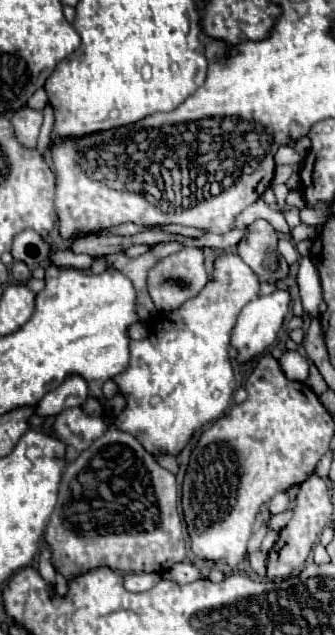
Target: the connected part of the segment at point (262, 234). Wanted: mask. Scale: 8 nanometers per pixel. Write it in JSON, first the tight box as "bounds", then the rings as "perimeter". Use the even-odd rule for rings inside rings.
{"bounds":[237,219,289,283],"perimeter":[[[257,219],[247,227],[245,237],[237,243],[239,257],[259,275],[261,281],[267,283],[277,283],[289,273],[289,265],[277,251],[277,241],[277,231],[265,219]]]}

